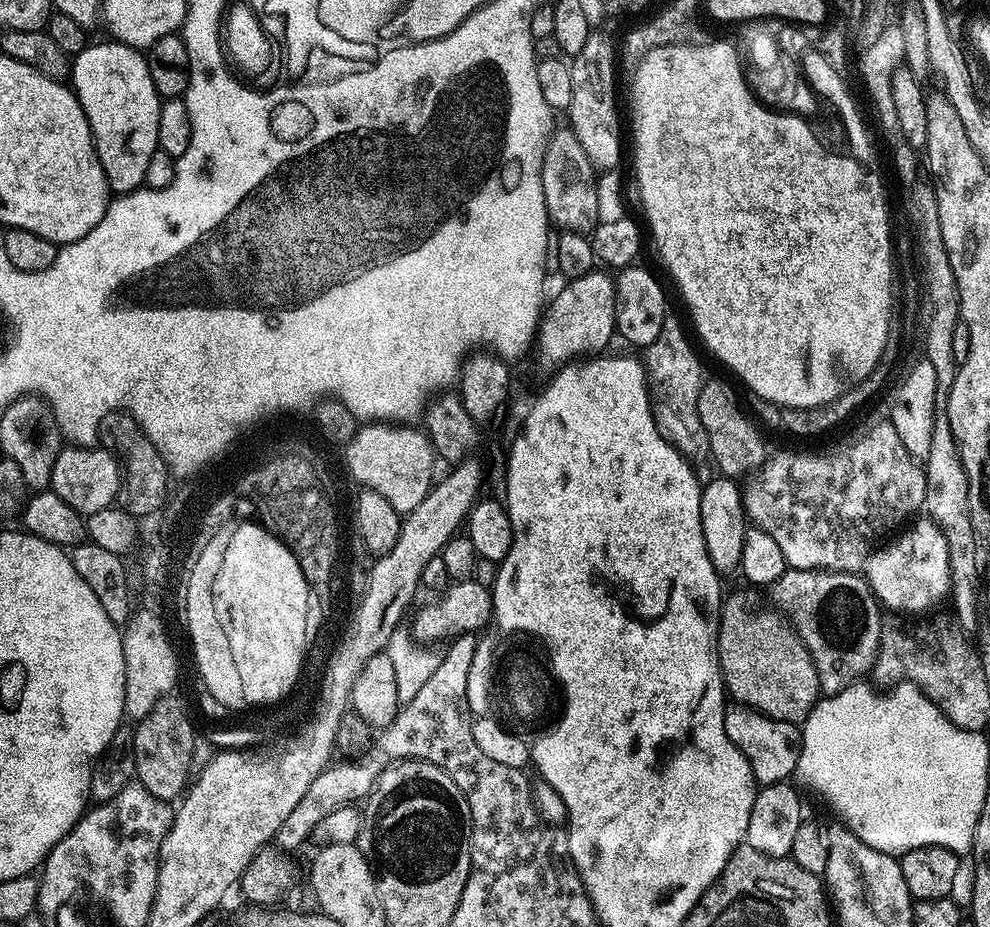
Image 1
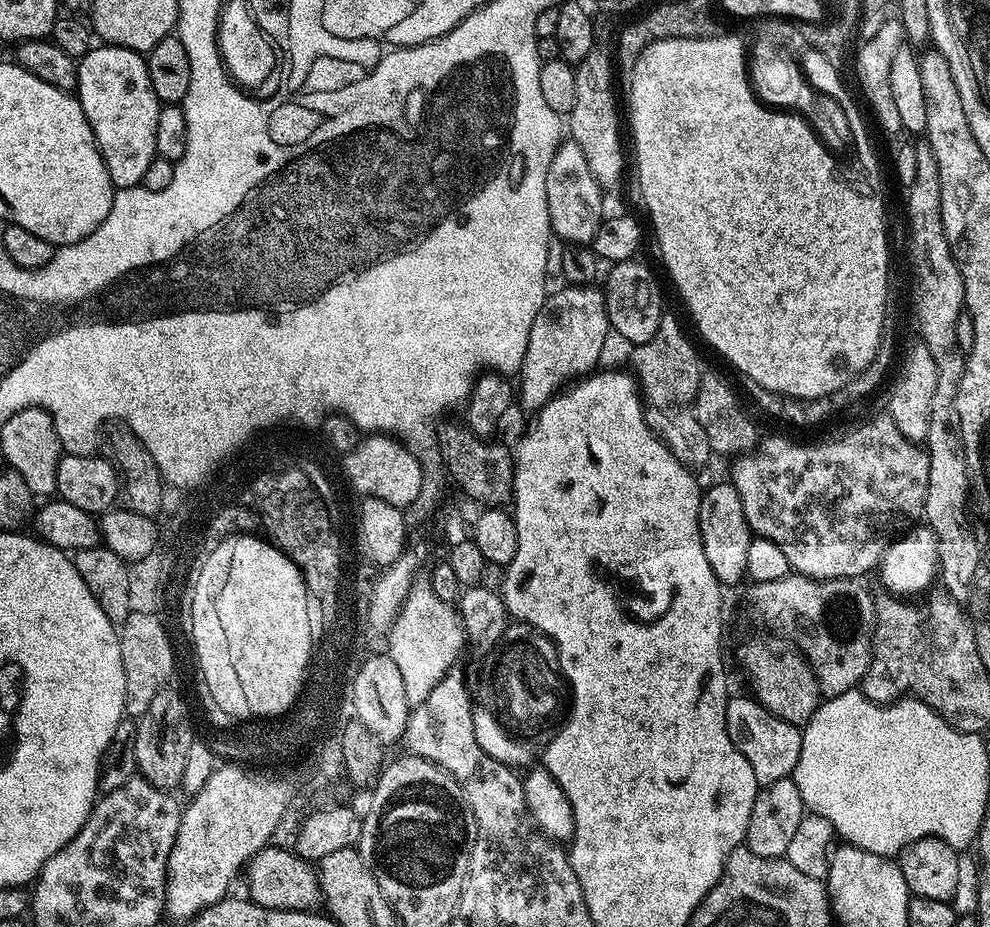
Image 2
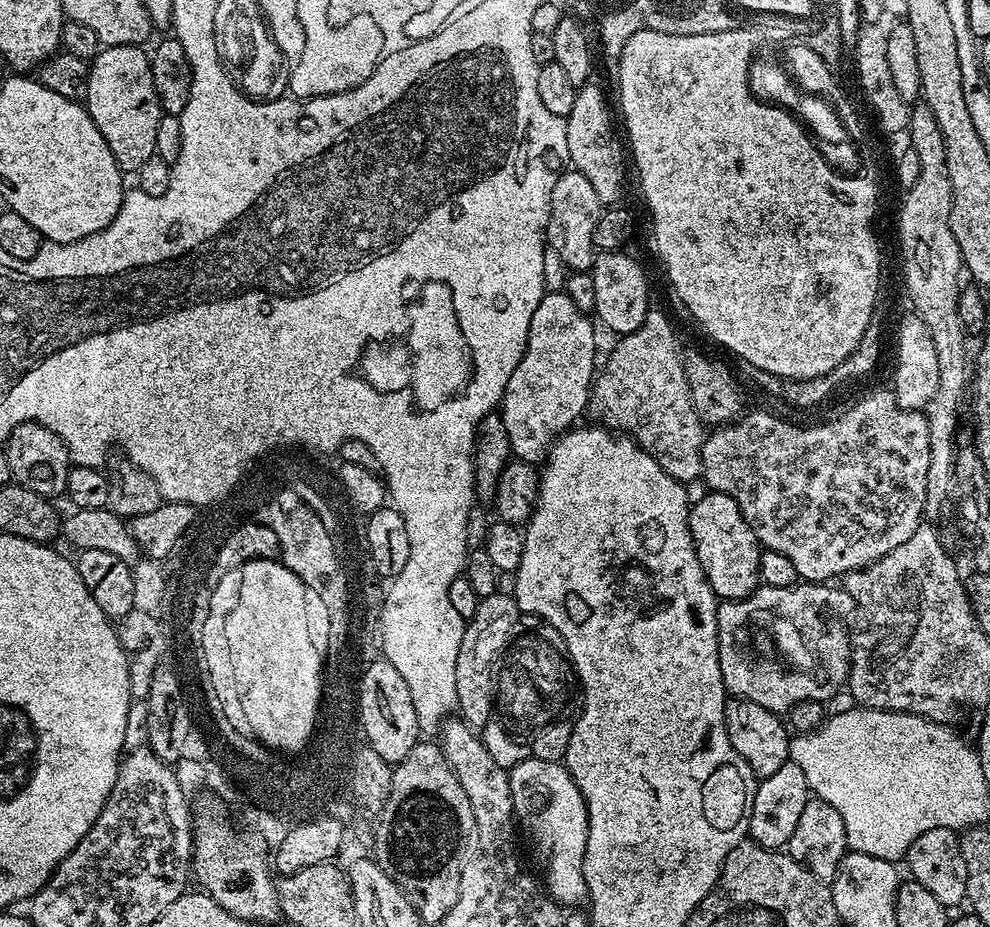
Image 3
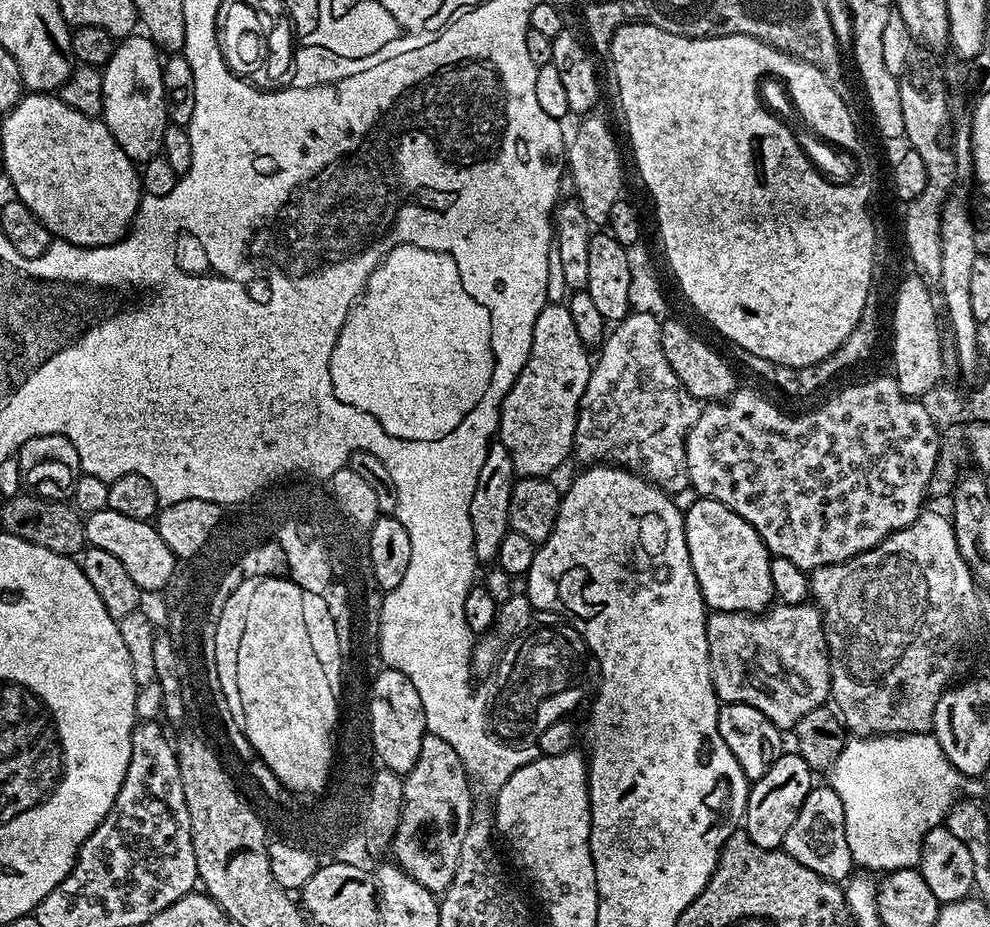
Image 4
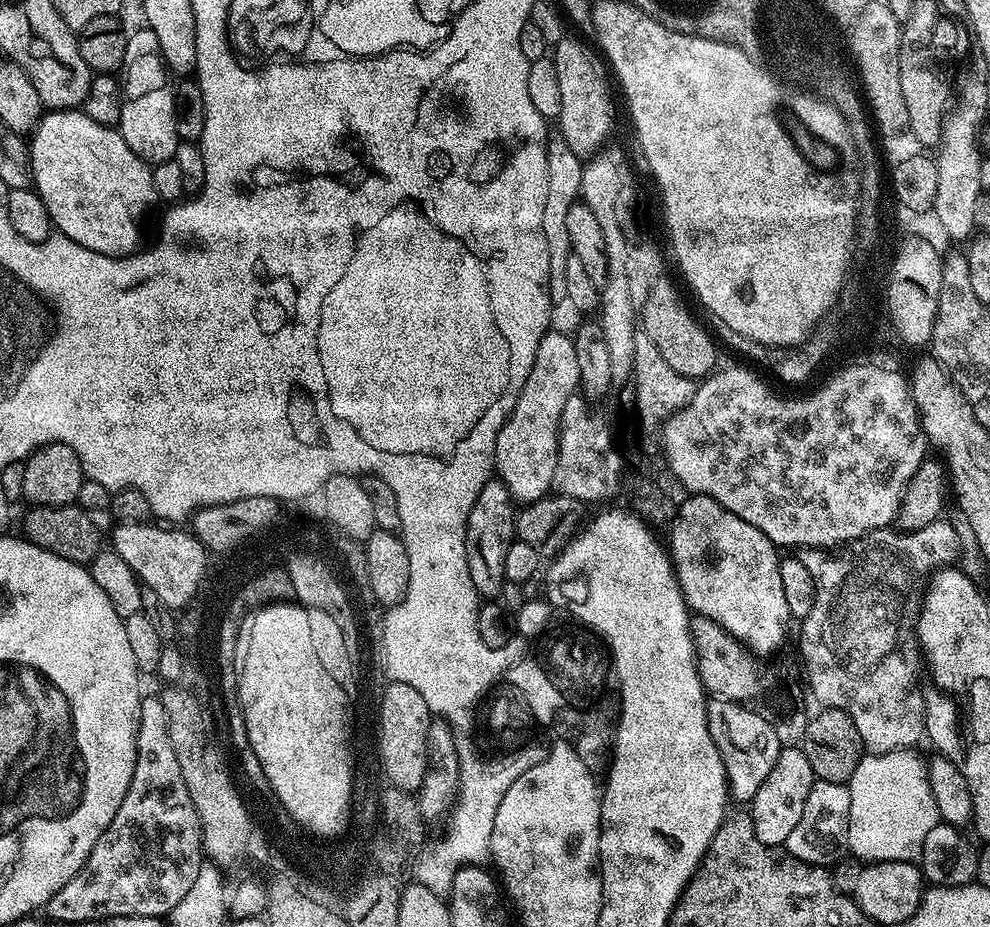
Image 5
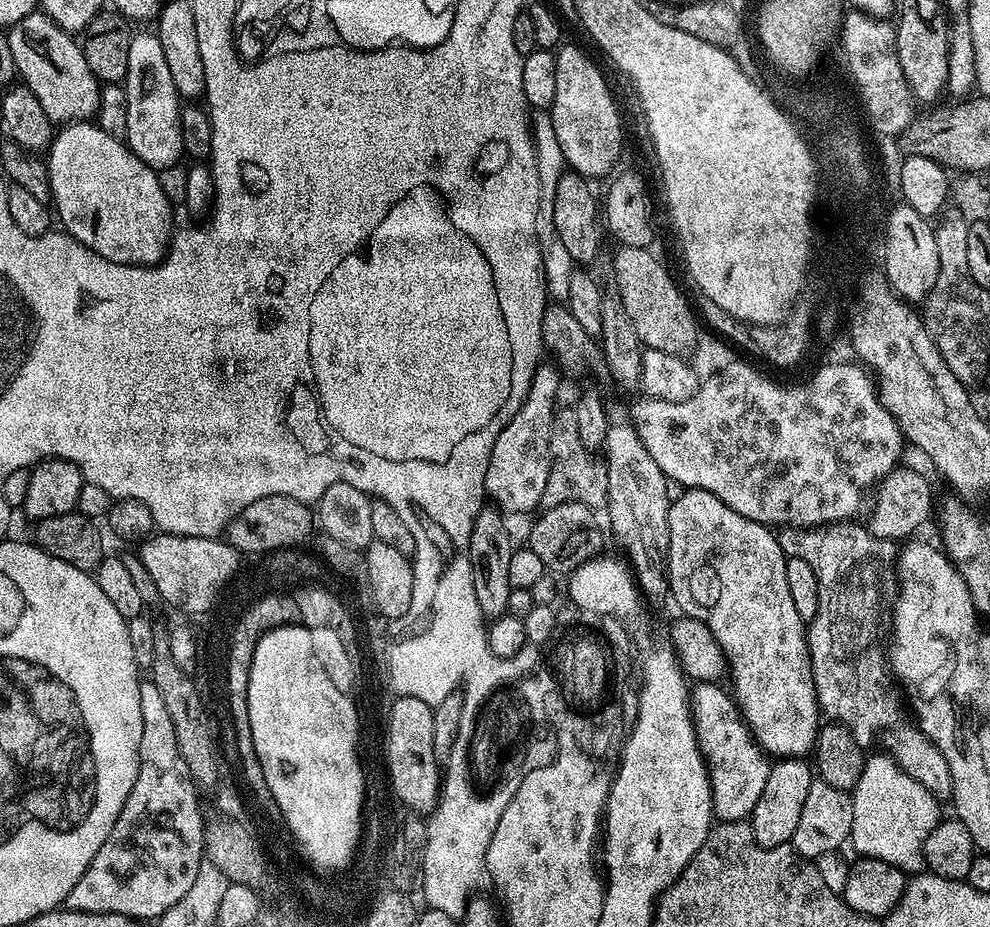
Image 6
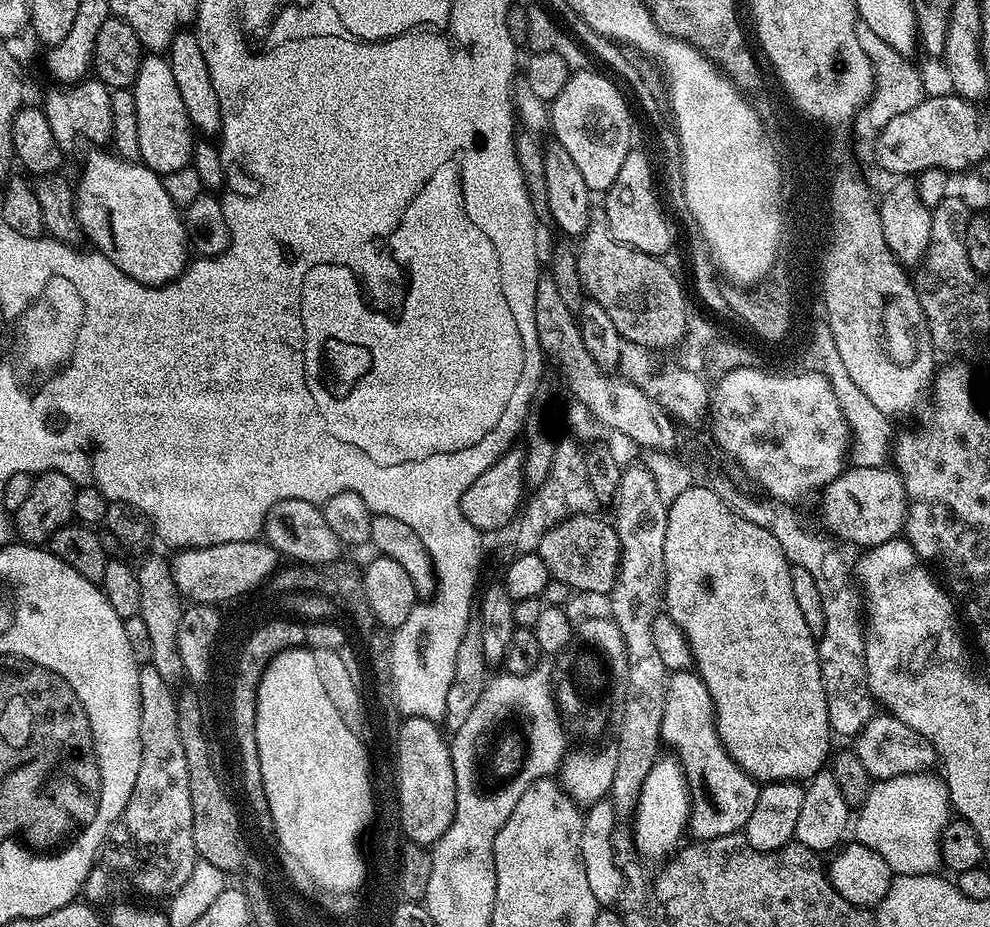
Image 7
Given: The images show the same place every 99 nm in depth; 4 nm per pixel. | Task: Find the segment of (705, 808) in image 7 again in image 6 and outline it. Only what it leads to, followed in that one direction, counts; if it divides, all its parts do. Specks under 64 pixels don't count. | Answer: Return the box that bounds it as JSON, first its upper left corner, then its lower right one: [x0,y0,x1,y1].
[691,683,770,822]

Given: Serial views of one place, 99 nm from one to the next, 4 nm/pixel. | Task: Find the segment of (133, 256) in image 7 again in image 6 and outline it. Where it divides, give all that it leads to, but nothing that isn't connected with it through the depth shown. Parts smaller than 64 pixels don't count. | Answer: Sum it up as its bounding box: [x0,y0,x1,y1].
[46,122,174,264]

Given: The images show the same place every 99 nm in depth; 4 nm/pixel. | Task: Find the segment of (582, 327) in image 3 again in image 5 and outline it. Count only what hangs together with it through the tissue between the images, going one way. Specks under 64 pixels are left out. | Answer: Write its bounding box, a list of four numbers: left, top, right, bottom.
[495,332,581,501]

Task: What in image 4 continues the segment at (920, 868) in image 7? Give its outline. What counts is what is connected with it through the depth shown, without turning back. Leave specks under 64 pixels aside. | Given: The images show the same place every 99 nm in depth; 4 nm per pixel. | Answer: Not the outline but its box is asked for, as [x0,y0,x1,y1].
[830,732,966,874]

